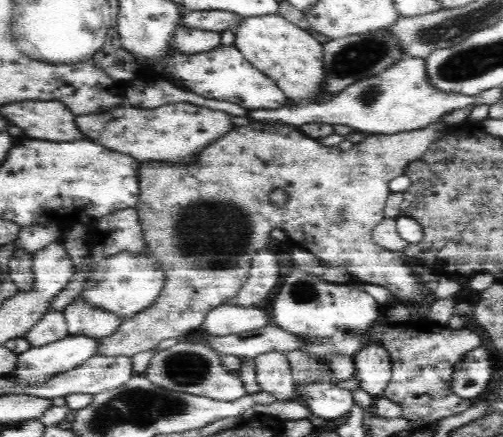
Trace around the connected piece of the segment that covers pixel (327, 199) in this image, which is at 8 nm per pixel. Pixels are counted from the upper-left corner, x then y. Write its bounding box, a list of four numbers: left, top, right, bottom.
[96,121,448,357]

